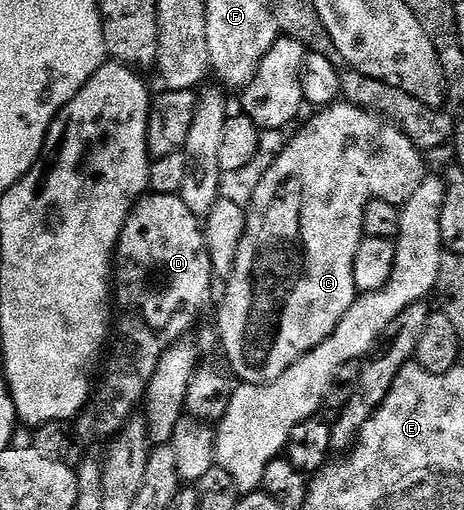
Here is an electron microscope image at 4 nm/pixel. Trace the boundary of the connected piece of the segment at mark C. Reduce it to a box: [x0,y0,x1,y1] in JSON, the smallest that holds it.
[245,101,427,383]

